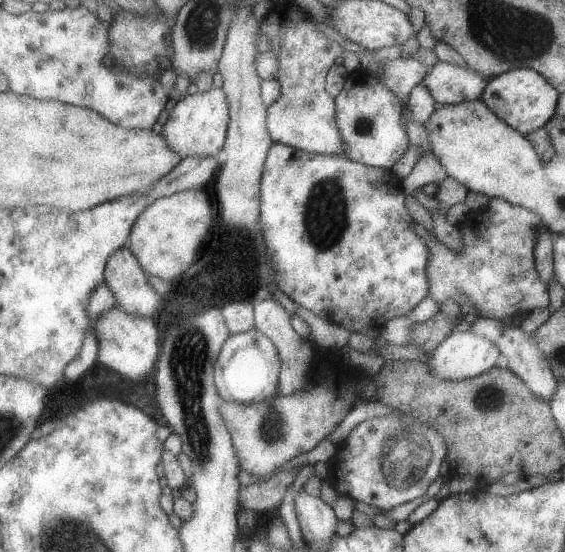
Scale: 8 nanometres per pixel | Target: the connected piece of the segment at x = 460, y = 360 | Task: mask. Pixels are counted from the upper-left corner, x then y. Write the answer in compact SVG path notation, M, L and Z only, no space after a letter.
M471 330L456 331L436 347L430 354L430 361L427 365L432 369L432 373L442 377L442 379L461 381L471 379L485 373L502 362L502 356L498 347L492 342L476 335Z

